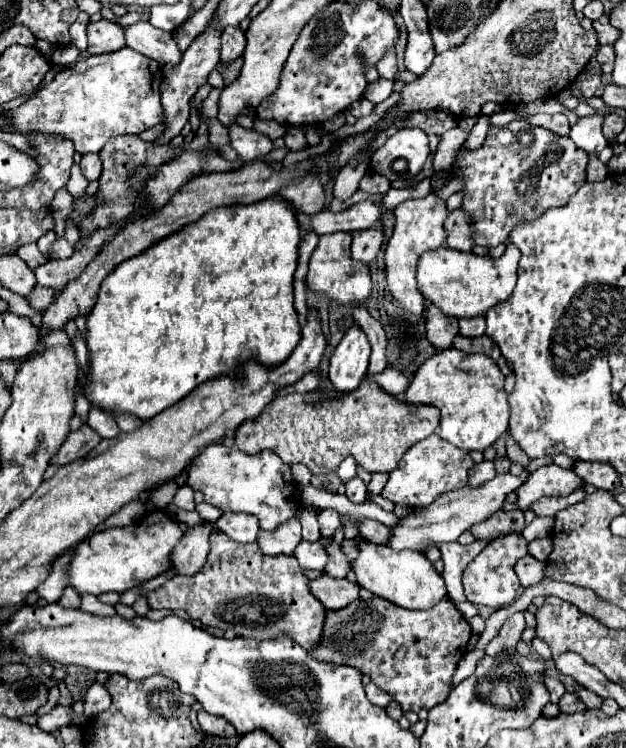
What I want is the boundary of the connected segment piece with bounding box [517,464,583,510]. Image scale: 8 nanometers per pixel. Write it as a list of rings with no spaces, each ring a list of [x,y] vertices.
[[[557,464],[543,466],[529,474],[527,482],[517,490],[517,508],[527,510],[527,506],[539,500],[541,496],[567,496],[581,486],[583,480],[573,470],[559,468]]]

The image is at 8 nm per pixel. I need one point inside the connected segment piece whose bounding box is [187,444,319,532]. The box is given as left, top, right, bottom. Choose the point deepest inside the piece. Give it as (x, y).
(234, 482)

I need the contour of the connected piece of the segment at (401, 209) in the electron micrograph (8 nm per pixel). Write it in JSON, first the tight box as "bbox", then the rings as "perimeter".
{"bbox":[385,190,449,314],"perimeter":[[[431,190],[431,194],[427,194],[425,198],[411,198],[411,200],[399,204],[393,210],[393,214],[395,214],[395,228],[393,228],[393,236],[387,242],[387,250],[385,250],[385,272],[387,272],[389,290],[401,302],[401,306],[405,310],[409,310],[413,314],[421,314],[423,312],[423,294],[417,288],[415,270],[417,270],[417,262],[425,250],[435,250],[445,244],[443,222],[449,214],[447,202],[437,198],[437,194]]]}

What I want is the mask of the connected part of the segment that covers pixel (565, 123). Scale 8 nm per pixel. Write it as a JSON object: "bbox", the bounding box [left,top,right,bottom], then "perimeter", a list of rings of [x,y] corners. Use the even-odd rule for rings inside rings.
{"bbox":[527,114,569,136],"perimeter":[[[535,114],[535,116],[527,116],[527,120],[533,124],[533,126],[541,126],[541,128],[547,128],[559,136],[567,136],[569,134],[569,120],[565,114],[555,114],[555,116],[549,116],[549,114]]]}

